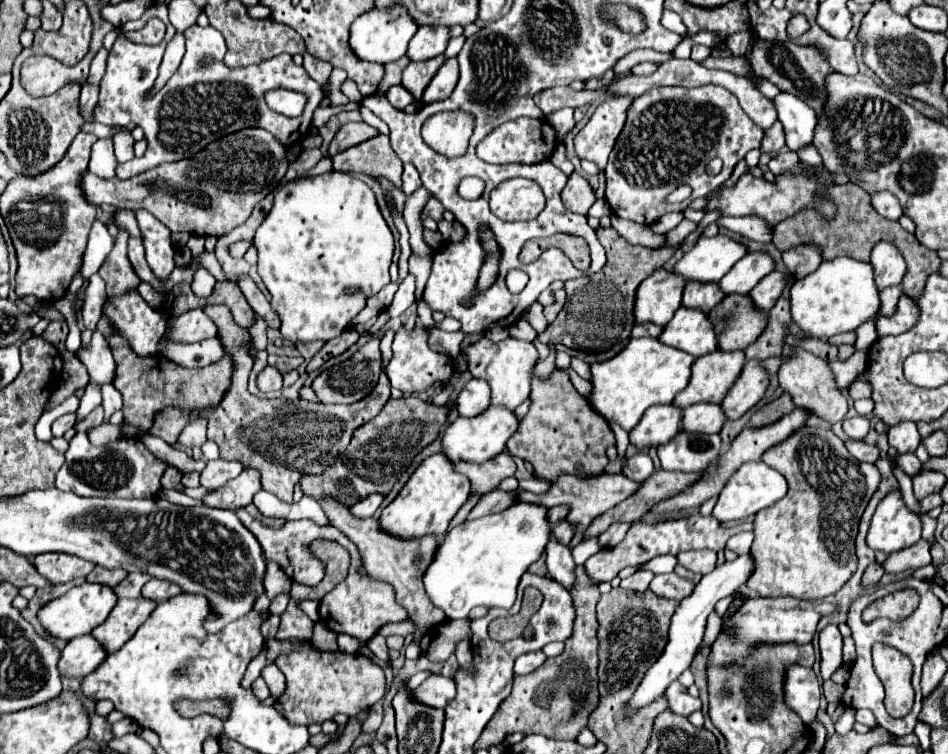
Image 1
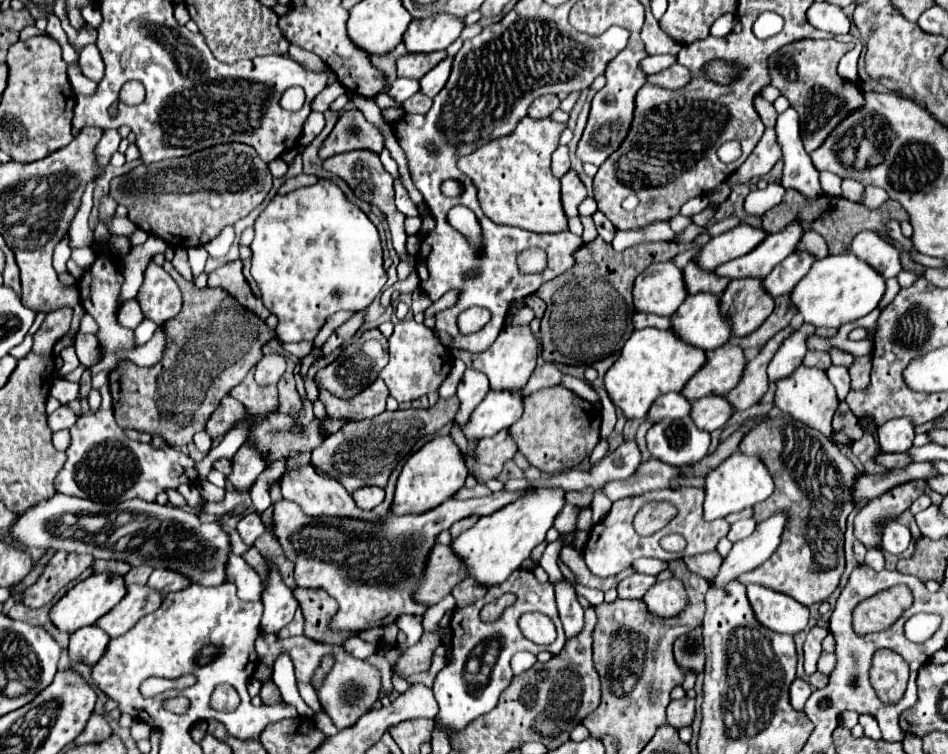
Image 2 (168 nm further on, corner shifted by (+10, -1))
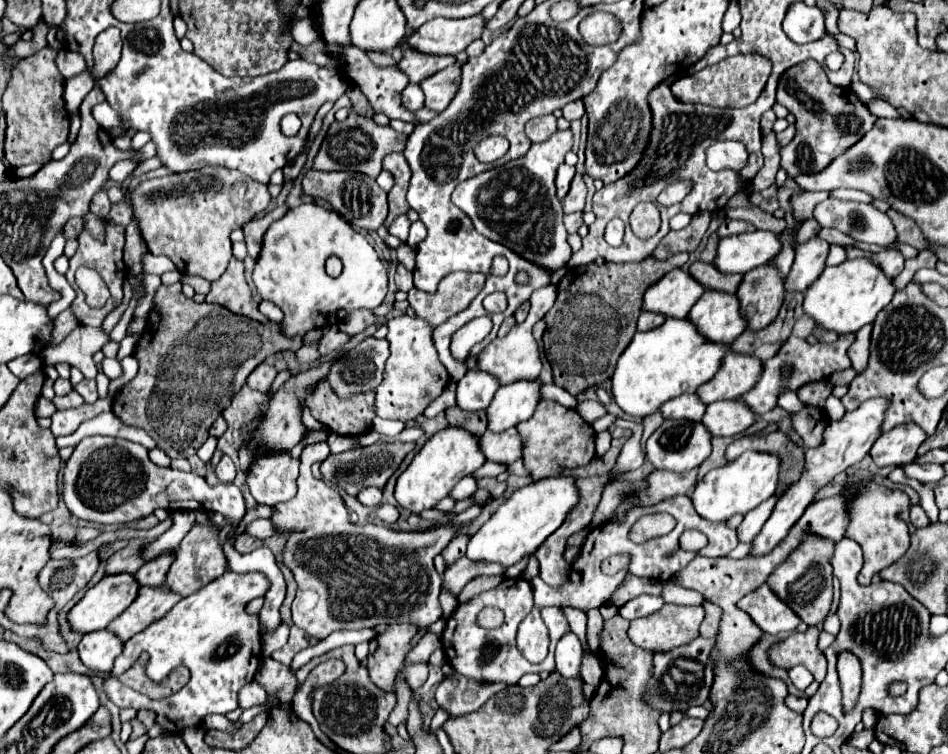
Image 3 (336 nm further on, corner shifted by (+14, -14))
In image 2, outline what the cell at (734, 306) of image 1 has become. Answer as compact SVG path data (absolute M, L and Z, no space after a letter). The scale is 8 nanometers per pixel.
M738 278L720 296L722 312L732 320L734 336L748 336L774 310L774 298L764 290L762 278Z

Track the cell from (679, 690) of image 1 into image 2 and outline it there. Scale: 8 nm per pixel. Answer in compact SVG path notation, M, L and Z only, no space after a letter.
M682 698L682 700L672 700L668 704L668 724L676 730L684 726L692 726L692 720L696 716L696 702L692 698Z

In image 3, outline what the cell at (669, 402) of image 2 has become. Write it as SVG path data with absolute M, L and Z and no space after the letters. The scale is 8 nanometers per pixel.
M682 395L676 399L670 399L660 407L660 413L664 419L688 419L688 421L700 421L706 411L706 405L700 403L698 395Z

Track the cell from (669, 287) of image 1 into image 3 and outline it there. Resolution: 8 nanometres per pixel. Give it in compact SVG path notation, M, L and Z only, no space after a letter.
M674 269L648 287L644 293L642 309L660 313L664 317L684 319L702 293L704 289L700 283L696 283L682 269Z

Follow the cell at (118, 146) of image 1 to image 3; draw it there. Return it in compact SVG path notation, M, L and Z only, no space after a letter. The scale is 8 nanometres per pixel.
M118 161L118 163L110 169L110 179L112 179L114 183L122 183L122 181L134 171L134 167L136 167L134 161Z

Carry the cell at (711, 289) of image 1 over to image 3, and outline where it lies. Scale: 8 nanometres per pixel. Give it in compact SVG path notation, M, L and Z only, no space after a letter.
M696 261L690 265L688 273L708 291L726 291L726 293L736 293L740 281L742 281L742 275L726 275L726 273L720 273L714 265L710 263L702 263L702 261Z

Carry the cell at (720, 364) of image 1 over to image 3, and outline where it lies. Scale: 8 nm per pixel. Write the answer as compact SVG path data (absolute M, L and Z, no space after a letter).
M728 353L720 365L720 371L696 391L704 405L720 399L740 399L748 389L756 385L762 373L762 361L750 355Z

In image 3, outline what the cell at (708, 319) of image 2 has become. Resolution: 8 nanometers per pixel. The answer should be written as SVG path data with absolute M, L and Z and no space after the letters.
M704 291L690 309L688 319L692 319L696 331L712 343L732 343L746 329L736 295L720 291Z

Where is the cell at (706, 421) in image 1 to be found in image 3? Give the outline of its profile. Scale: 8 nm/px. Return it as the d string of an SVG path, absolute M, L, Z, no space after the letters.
M740 399L716 401L706 407L702 423L712 437L742 435L754 423L754 413Z

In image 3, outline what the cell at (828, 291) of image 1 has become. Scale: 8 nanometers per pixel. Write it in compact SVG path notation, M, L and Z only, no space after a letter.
M846 259L836 267L826 267L822 275L804 293L804 313L816 321L816 327L836 333L856 333L872 323L876 315L890 303L896 289L880 267L870 259Z

